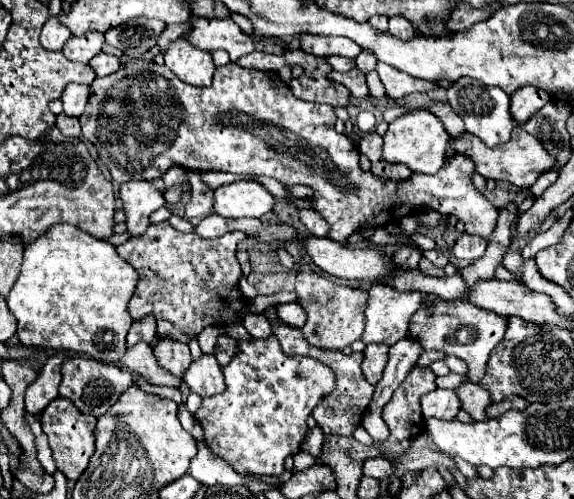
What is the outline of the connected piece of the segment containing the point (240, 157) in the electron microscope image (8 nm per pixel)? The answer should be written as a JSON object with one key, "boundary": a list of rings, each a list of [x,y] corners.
{"boundary":[[[136,58],[136,60],[130,60],[126,62],[120,70],[116,70],[112,76],[106,76],[106,78],[96,78],[92,84],[90,84],[90,100],[86,104],[86,110],[82,112],[82,116],[78,118],[80,120],[80,126],[82,126],[82,136],[92,142],[98,150],[98,158],[100,162],[110,170],[110,176],[114,182],[118,184],[124,184],[124,182],[132,182],[132,180],[156,180],[156,178],[162,178],[164,172],[172,166],[180,166],[184,170],[194,170],[194,172],[232,172],[232,174],[256,174],[256,176],[272,176],[276,178],[278,182],[286,184],[286,186],[292,186],[292,184],[304,184],[304,186],[310,186],[316,194],[312,196],[314,200],[314,210],[318,214],[322,214],[322,218],[330,224],[330,234],[328,238],[332,240],[338,240],[338,242],[346,242],[346,238],[352,234],[352,232],[358,232],[360,228],[378,228],[378,226],[384,226],[384,224],[392,224],[392,222],[398,222],[402,216],[408,216],[416,210],[420,210],[424,204],[428,204],[432,210],[444,214],[444,216],[456,216],[458,220],[464,222],[464,232],[466,234],[474,234],[474,236],[480,236],[480,238],[490,238],[492,232],[494,232],[494,226],[496,226],[496,216],[498,216],[498,210],[472,186],[470,182],[470,176],[476,174],[474,170],[474,164],[472,160],[464,158],[464,156],[452,156],[452,162],[444,168],[440,168],[440,172],[428,176],[428,174],[412,174],[408,180],[402,180],[402,182],[390,182],[390,180],[382,180],[382,178],[376,178],[372,172],[362,172],[360,170],[360,154],[356,150],[356,144],[346,136],[346,134],[338,134],[334,130],[334,122],[336,122],[336,114],[334,114],[334,108],[328,106],[328,104],[316,104],[316,102],[304,102],[304,100],[298,100],[290,88],[280,80],[278,72],[260,72],[260,70],[244,70],[240,66],[236,66],[234,62],[226,64],[226,66],[220,66],[216,68],[214,72],[214,82],[212,86],[208,88],[198,88],[198,86],[190,86],[190,84],[184,84],[182,80],[178,80],[166,66],[158,66],[154,64],[152,60],[144,60],[144,58]]]}

